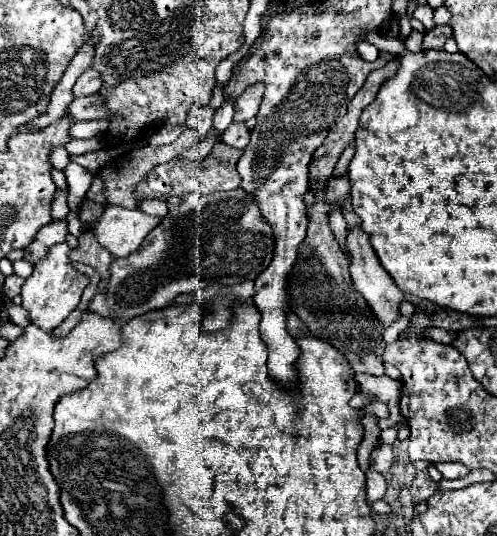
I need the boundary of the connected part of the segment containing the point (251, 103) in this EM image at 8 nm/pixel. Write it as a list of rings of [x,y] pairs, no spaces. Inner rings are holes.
[[[263,85],[249,87],[235,103],[235,121],[249,121],[257,115],[263,95]]]

